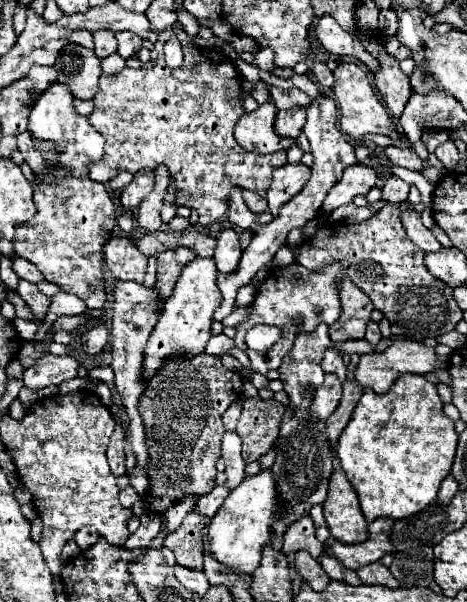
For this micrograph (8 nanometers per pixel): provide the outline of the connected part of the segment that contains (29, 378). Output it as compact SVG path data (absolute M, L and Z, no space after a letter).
M47 354L35 366L27 368L23 374L25 388L33 392L47 388L51 384L61 384L77 376L77 360L69 360L69 356L53 356Z

